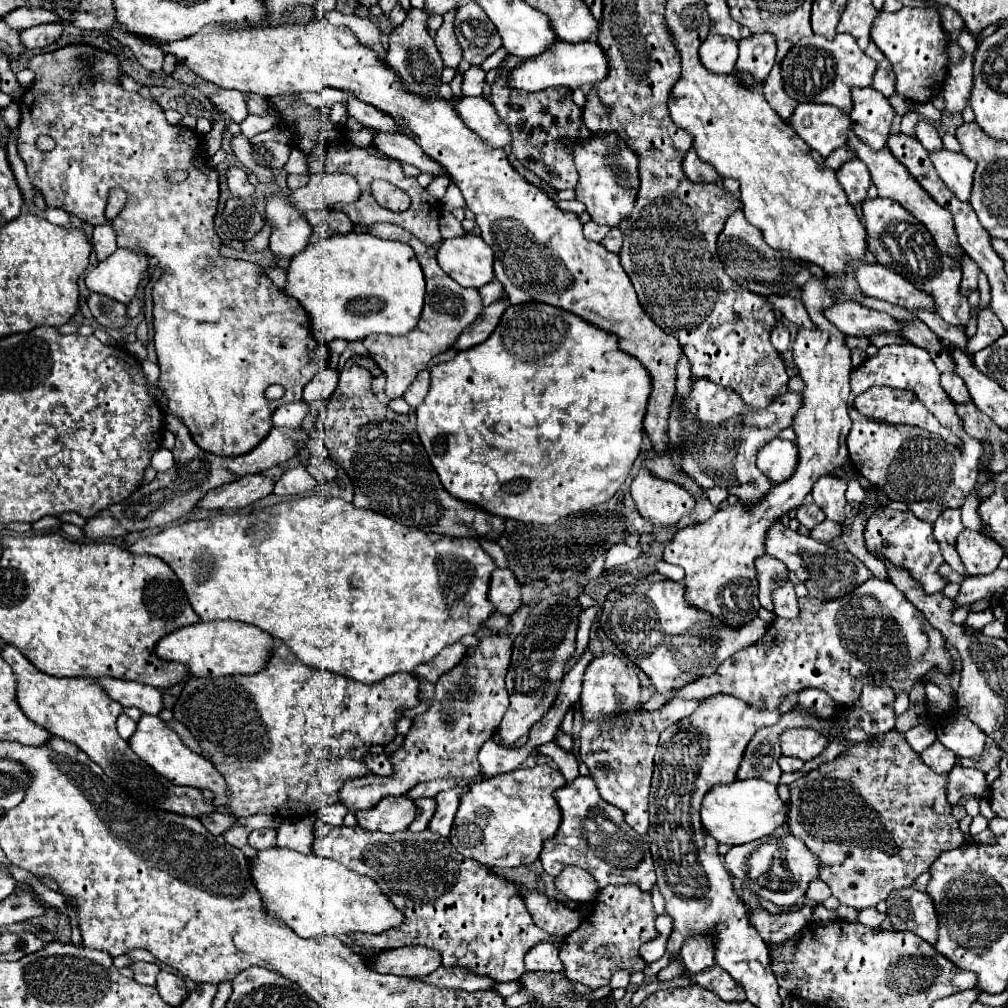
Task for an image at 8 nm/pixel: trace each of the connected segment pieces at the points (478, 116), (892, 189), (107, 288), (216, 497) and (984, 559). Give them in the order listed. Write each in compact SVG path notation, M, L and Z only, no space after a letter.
M463 97L457 101L461 119L491 147L505 147L511 143L509 127L499 119L495 107L485 97Z
M849 131L849 139L847 139L847 145L855 151L855 155L867 165L869 173L871 173L871 179L873 179L873 185L877 187L877 193L879 197L887 197L887 199L893 199L897 201L903 209L907 209L913 217L917 217L927 229L929 233L933 235L937 247L943 251L943 253L949 253L953 257L959 257L961 255L961 249L959 245L955 243L955 229L951 227L951 213L949 211L943 211L929 195L927 191L923 191L923 187L919 187L919 183L915 183L915 179L911 177L911 173L907 171L907 167L903 167L903 163L899 163L891 151L887 147L883 147L881 151L875 151L871 147L867 147L853 131Z
M117 249L85 277L91 291L129 303L137 291L145 267L151 267L147 253L133 249Z
M247 475L235 483L217 487L203 495L203 499L197 503L201 509L215 509L215 511L233 511L243 509L263 497L267 497L273 491L273 481L265 475Z
M961 531L957 539L957 553L971 575L985 575L998 568L1004 557L1003 549L994 539L977 533L977 531Z

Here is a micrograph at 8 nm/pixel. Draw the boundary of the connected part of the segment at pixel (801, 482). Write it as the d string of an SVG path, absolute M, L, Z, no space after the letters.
M807 283L803 287L803 305L807 307L817 329L799 329L793 343L793 361L799 369L799 377L805 383L801 393L803 405L791 423L791 429L797 435L795 445L799 451L799 461L793 475L783 483L775 483L771 491L757 503L745 505L743 501L737 501L735 505L719 509L711 519L699 525L679 529L673 541L665 545L663 559L685 569L687 601L733 627L749 623L753 617L757 617L761 607L757 599L759 583L753 563L757 557L765 555L767 531L789 511L803 505L803 499L807 493L811 493L813 483L821 475L829 475L839 469L855 471L845 445L845 437L851 429L851 417L847 413L851 349L845 345L845 337L839 335L839 331L835 331L827 319L823 319L821 307L829 307L835 303L835 299L825 291L825 287L821 287L823 283Z

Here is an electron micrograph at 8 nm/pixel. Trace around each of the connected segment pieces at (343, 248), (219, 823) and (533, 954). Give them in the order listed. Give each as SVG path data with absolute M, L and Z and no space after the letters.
M347 233L347 235L331 235L317 243L309 243L307 249L297 253L291 259L291 267L287 269L287 285L283 293L297 299L303 305L303 309L309 313L313 337L329 345L335 339L357 341L365 339L371 333L387 333L387 335L409 333L417 325L423 309L425 279L415 259L415 253L405 243L379 239L367 233L365 235Z
M211 813L211 815L203 815L201 823L205 825L205 829L213 835L221 835L223 831L227 831L227 827L231 827L231 823L235 823L235 817L223 815L223 813Z
M537 943L525 957L525 969L529 971L563 971L557 947L553 943Z

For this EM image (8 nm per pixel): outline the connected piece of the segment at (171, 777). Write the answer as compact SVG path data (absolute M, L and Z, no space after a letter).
M143 715L137 723L137 729L135 733L131 735L129 739L129 745L131 749L149 765L153 767L159 775L163 775L167 781L171 781L173 785L187 785L187 787L195 787L195 789L209 789L213 791L215 795L215 801L217 805L227 805L229 797L227 797L227 783L223 779L223 775L213 767L211 761L207 759L201 759L201 755L195 755L193 751L189 751L179 735L175 731L171 731L167 727L165 721L161 721L159 717L155 715Z

